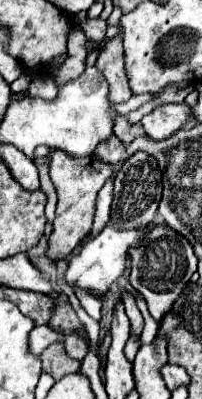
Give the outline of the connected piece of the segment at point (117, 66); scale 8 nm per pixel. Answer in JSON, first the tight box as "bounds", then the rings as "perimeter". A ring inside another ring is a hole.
{"bounds":[95,35,133,103],"perimeter":[[[115,35],[113,39],[107,41],[95,65],[103,71],[105,79],[111,85],[109,97],[113,103],[123,103],[133,95],[129,89],[129,77],[125,71],[125,51],[121,43],[121,35]]]}

